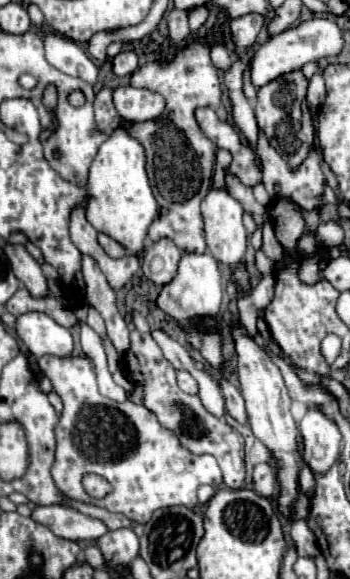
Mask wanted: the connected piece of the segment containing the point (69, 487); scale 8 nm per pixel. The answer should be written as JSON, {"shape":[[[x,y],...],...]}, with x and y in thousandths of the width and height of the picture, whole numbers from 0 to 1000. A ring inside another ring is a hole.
{"shape":[[[123,615],[117,642],[146,656],[151,674],[180,691],[180,712],[157,739],[163,781],[151,801],[151,829],[197,860],[346,884],[369,898],[414,905],[431,888],[477,874],[563,874],[563,843],[597,836],[631,839],[631,812],[609,788],[557,788],[517,770],[506,753],[449,729],[449,718],[403,698],[334,698],[300,687],[271,656],[254,618],[226,615]],[[243,819],[283,819],[311,829],[323,846],[300,860],[260,860],[237,843]]]}

